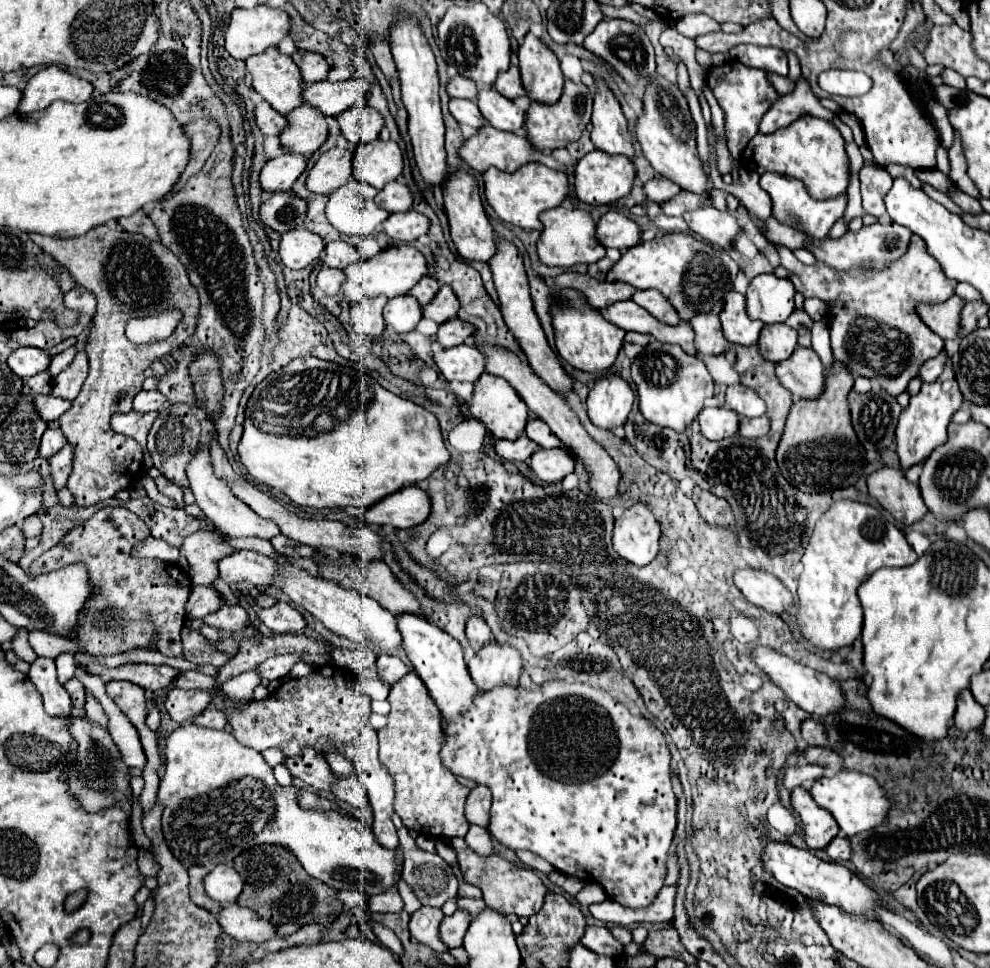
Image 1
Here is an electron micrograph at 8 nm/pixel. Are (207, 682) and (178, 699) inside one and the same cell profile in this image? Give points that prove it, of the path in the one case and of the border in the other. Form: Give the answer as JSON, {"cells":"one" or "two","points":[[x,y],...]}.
{"cells":"two","points":[[168,689],[183,688],[184,690],[215,690]]}

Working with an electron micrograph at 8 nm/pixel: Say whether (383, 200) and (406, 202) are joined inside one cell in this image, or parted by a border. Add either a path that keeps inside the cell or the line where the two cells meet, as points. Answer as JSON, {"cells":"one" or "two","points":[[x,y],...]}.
{"cells":"one","points":[[394,202]]}

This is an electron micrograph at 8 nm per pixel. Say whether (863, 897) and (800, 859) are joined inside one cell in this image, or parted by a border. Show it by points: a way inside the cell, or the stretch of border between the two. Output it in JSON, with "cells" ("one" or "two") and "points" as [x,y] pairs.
{"cells":"one","points":[[801,879]]}

